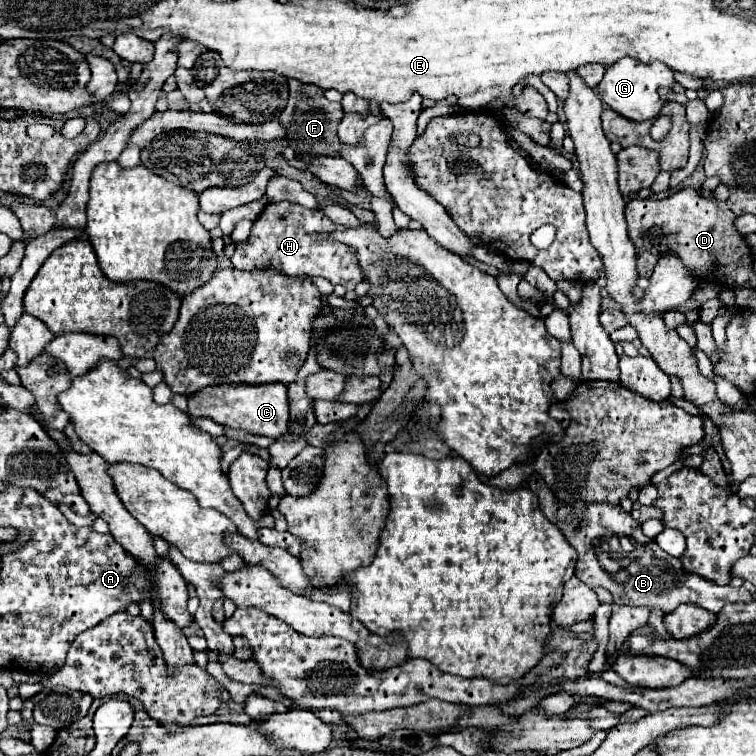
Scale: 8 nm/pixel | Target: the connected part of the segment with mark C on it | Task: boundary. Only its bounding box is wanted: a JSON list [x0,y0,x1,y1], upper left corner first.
[189,382,289,438]

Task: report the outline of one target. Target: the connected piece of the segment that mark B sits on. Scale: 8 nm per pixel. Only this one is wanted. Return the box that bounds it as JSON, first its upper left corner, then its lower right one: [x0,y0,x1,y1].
[529,474,755,614]

